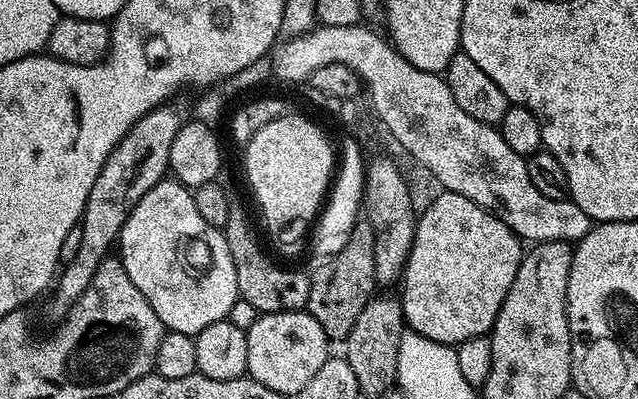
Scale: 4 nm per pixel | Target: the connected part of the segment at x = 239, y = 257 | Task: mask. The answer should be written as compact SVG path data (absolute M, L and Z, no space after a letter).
M239 202L233 203L230 218L222 229L230 258L234 258L234 274L238 278L239 299L250 302L257 313L299 312L307 309L310 294L310 279L307 275L295 276L292 272L283 272L266 253L260 249L252 228L248 225L248 216Z

